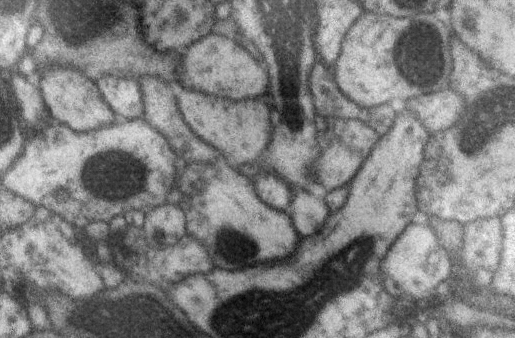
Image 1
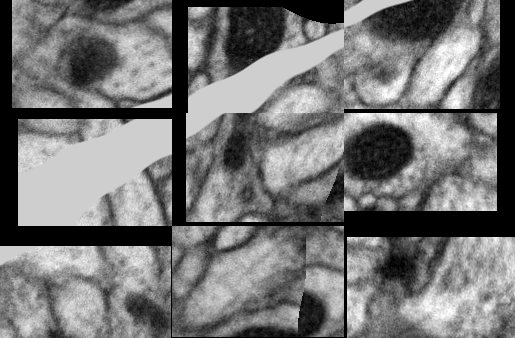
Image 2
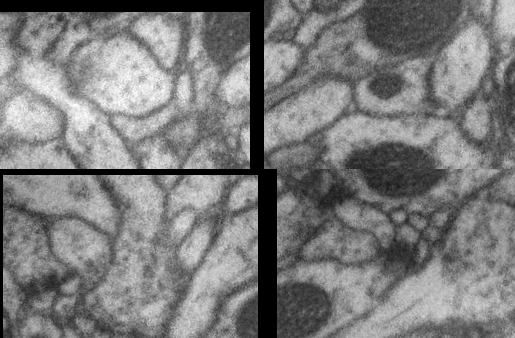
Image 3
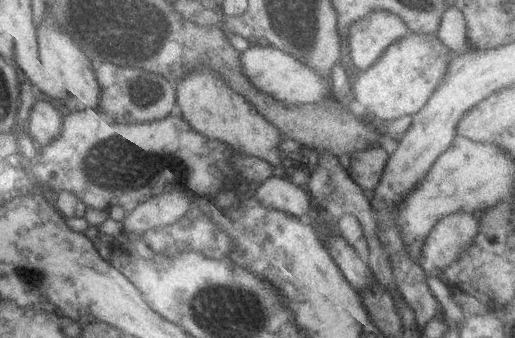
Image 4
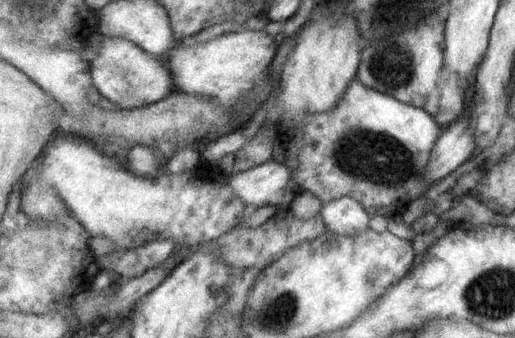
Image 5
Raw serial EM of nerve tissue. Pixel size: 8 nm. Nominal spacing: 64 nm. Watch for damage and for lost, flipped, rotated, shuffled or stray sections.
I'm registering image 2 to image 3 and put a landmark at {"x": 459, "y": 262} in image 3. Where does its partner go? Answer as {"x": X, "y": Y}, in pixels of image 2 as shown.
{"x": 460, "y": 280}

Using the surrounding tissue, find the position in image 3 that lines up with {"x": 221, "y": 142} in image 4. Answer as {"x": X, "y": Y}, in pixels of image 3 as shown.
{"x": 305, "y": 134}

